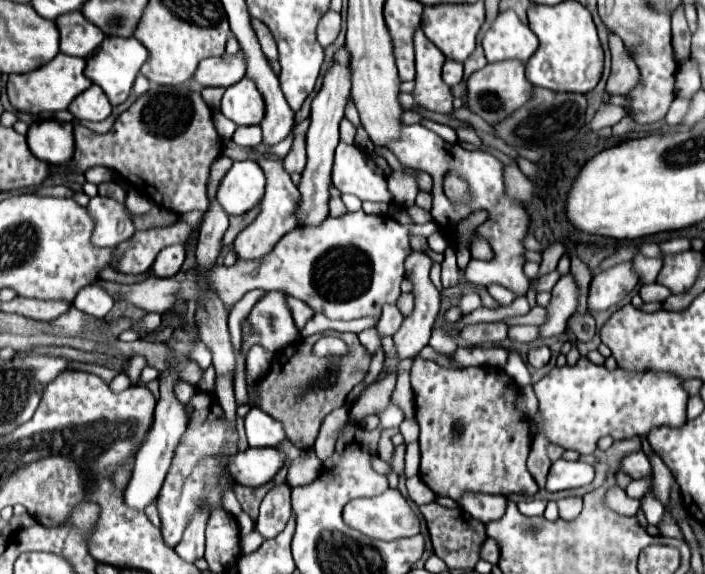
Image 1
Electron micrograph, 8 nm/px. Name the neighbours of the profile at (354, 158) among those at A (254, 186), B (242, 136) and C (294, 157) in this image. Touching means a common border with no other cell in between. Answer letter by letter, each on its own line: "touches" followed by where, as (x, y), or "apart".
A: apart
B: apart
C: apart

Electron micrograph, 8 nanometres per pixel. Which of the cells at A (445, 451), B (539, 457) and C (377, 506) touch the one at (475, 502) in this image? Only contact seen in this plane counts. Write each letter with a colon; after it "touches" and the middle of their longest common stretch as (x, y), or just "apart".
A: touches (481, 492)
B: apart
C: apart

